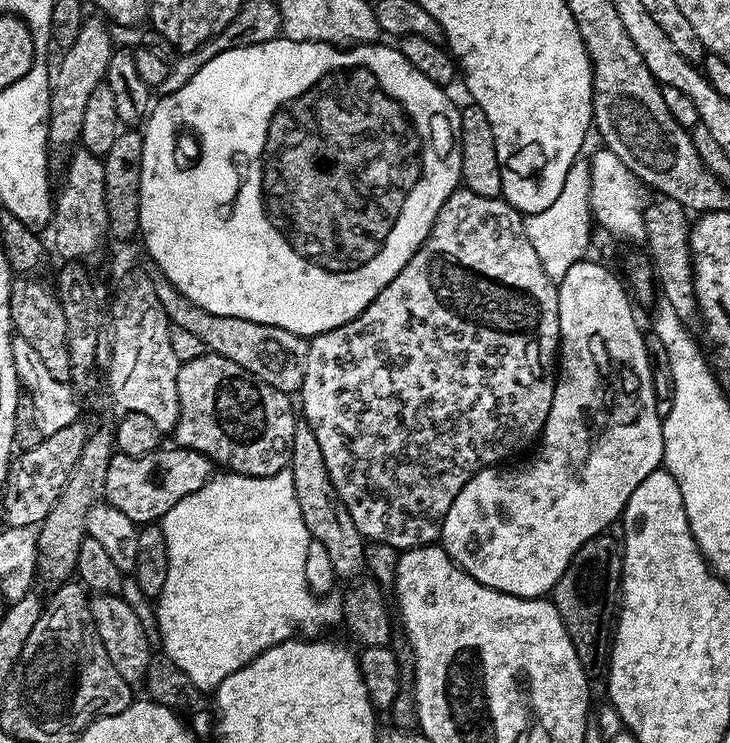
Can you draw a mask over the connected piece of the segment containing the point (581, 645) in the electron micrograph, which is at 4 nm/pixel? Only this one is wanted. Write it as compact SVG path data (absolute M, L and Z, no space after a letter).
M601 534L578 549L570 566L551 590L552 605L558 610L580 661L586 666L592 666L609 647L610 633L618 616L623 570L622 548L617 537L615 540L612 534Z

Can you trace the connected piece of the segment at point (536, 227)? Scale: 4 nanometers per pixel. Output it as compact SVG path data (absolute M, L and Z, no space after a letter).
M577 158L566 174L566 182L562 182L562 190L558 198L546 206L541 212L529 212L523 217L524 233L530 238L530 246L534 246L534 254L538 254L538 262L542 262L542 270L553 282L566 278L566 270L589 255L594 231L592 207L590 204L590 170L589 161Z

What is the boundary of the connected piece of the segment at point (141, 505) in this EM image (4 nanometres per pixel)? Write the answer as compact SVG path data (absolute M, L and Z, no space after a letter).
M161 446L141 456L116 454L110 462L103 499L122 510L122 514L126 514L126 518L138 526L159 521L174 506L178 506L182 498L194 494L194 490L202 490L202 486L214 475L212 461L201 452L179 446L171 447Z

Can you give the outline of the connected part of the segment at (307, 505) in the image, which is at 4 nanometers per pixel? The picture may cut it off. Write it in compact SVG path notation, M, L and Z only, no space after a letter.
M303 422L297 423L294 430L290 471L294 478L294 494L298 498L298 510L302 510L302 522L306 522L309 537L326 546L330 566L334 566L336 577L341 581L352 579L355 581L363 577L366 572L364 535L360 533L358 526L354 526L350 510L346 510L338 490L334 490L334 482L326 470L326 458L322 458L322 449L318 447L318 438L314 438L314 430L310 430L310 426Z

